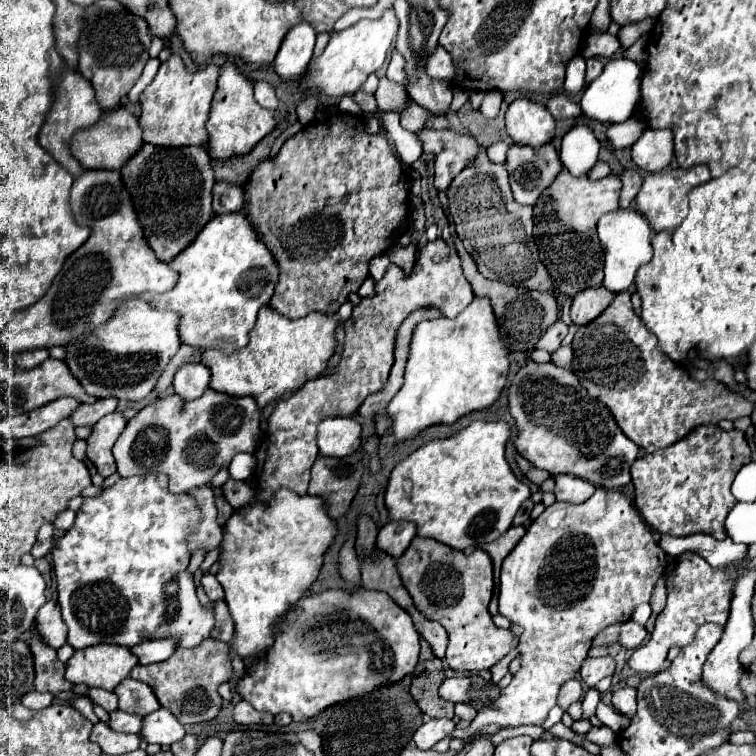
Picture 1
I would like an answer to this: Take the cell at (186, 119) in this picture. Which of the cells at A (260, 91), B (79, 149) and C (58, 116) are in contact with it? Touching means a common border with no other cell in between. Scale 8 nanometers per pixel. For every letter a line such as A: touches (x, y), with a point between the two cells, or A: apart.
A: apart
B: touches (142, 128)
C: apart

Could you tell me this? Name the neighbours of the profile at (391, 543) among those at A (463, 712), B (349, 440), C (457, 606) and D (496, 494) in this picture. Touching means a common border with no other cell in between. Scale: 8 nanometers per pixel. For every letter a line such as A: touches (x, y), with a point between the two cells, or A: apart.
A: apart
B: apart
C: touches (407, 547)
D: touches (409, 521)

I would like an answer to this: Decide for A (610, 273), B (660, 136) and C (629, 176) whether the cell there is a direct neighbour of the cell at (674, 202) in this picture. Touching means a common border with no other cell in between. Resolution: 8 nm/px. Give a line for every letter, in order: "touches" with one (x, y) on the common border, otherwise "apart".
A: touches (646, 218)
B: touches (656, 172)
C: touches (640, 187)

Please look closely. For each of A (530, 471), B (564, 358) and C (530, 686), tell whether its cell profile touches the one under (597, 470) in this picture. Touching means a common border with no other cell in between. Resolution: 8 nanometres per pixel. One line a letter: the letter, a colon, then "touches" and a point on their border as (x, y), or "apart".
A: touches (534, 465)
B: touches (560, 365)
C: touches (608, 489)

